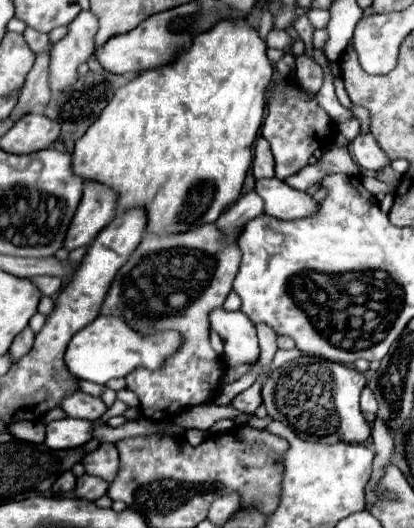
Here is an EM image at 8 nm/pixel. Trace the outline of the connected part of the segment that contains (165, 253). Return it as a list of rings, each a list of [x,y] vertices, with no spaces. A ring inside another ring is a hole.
[[[204,224],[200,228],[182,232],[182,234],[144,234],[138,248],[132,252],[128,262],[118,270],[112,280],[106,298],[100,306],[102,316],[118,316],[128,318],[128,326],[138,330],[138,334],[158,334],[162,330],[178,330],[182,338],[182,346],[164,362],[162,370],[146,370],[138,368],[126,376],[126,386],[138,394],[142,412],[150,420],[164,420],[176,416],[180,410],[188,406],[198,406],[210,402],[214,392],[220,388],[220,380],[224,376],[224,362],[210,346],[210,310],[220,308],[232,290],[232,280],[238,272],[240,250],[236,246],[236,238],[222,238],[214,224]]]

